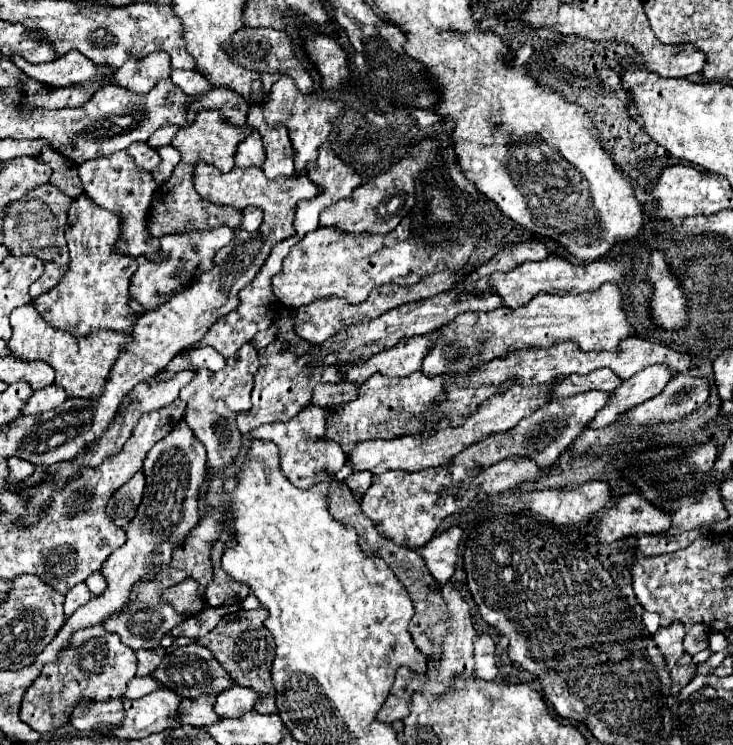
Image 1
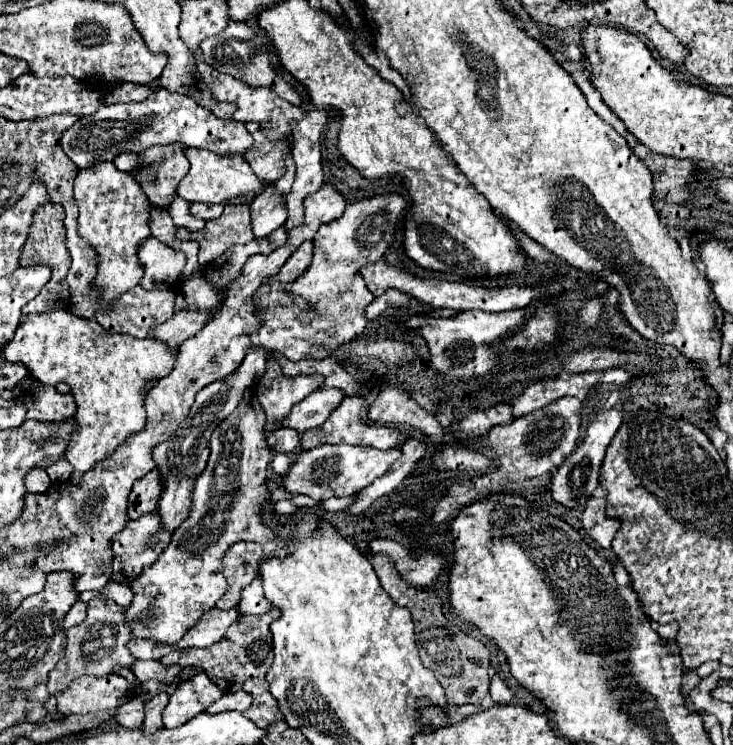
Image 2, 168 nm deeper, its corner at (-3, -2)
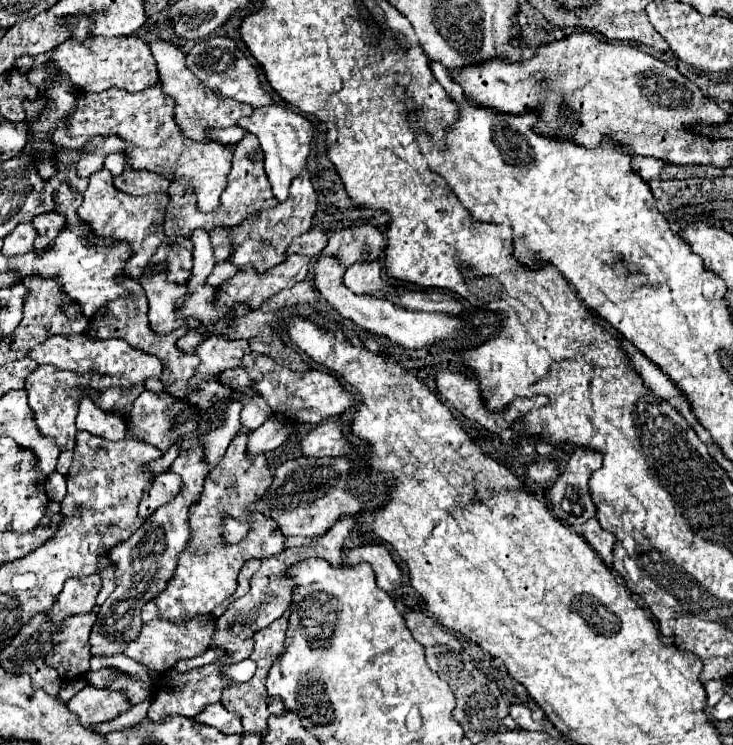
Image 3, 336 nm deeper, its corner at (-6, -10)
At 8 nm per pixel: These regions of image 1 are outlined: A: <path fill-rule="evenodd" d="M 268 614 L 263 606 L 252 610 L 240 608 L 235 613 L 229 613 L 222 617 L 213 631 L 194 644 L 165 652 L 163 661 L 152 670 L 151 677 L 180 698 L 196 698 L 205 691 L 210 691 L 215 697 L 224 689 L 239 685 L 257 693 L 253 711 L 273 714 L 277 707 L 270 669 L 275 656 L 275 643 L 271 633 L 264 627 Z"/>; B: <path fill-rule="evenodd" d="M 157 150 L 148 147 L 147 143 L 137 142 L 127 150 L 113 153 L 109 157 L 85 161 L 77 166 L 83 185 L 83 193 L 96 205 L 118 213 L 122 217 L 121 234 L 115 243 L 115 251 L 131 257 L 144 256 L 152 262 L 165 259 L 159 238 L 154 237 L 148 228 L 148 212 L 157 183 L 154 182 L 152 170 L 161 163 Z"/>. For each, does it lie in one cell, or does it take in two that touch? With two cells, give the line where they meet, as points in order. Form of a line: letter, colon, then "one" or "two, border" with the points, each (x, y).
A: two, border (196, 643), (199, 643), (211, 653), (213, 658), (235, 683)
B: two, border (127, 150), (126, 152), (139, 166), (150, 172)

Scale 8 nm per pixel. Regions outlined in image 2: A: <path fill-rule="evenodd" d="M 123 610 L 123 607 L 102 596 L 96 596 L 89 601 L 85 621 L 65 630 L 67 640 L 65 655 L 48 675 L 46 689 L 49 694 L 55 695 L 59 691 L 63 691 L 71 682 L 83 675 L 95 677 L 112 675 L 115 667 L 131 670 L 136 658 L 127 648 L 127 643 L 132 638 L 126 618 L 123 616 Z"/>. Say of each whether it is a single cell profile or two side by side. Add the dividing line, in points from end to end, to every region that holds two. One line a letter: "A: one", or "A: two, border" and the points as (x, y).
A: one

